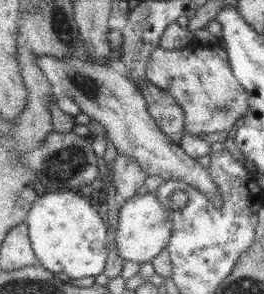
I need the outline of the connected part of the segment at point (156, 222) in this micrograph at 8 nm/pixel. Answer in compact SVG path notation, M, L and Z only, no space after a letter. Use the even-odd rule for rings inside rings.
M153 192L134 195L126 201L120 202L117 227L112 239L118 254L128 262L150 262L165 246L170 238L171 222L161 209Z

